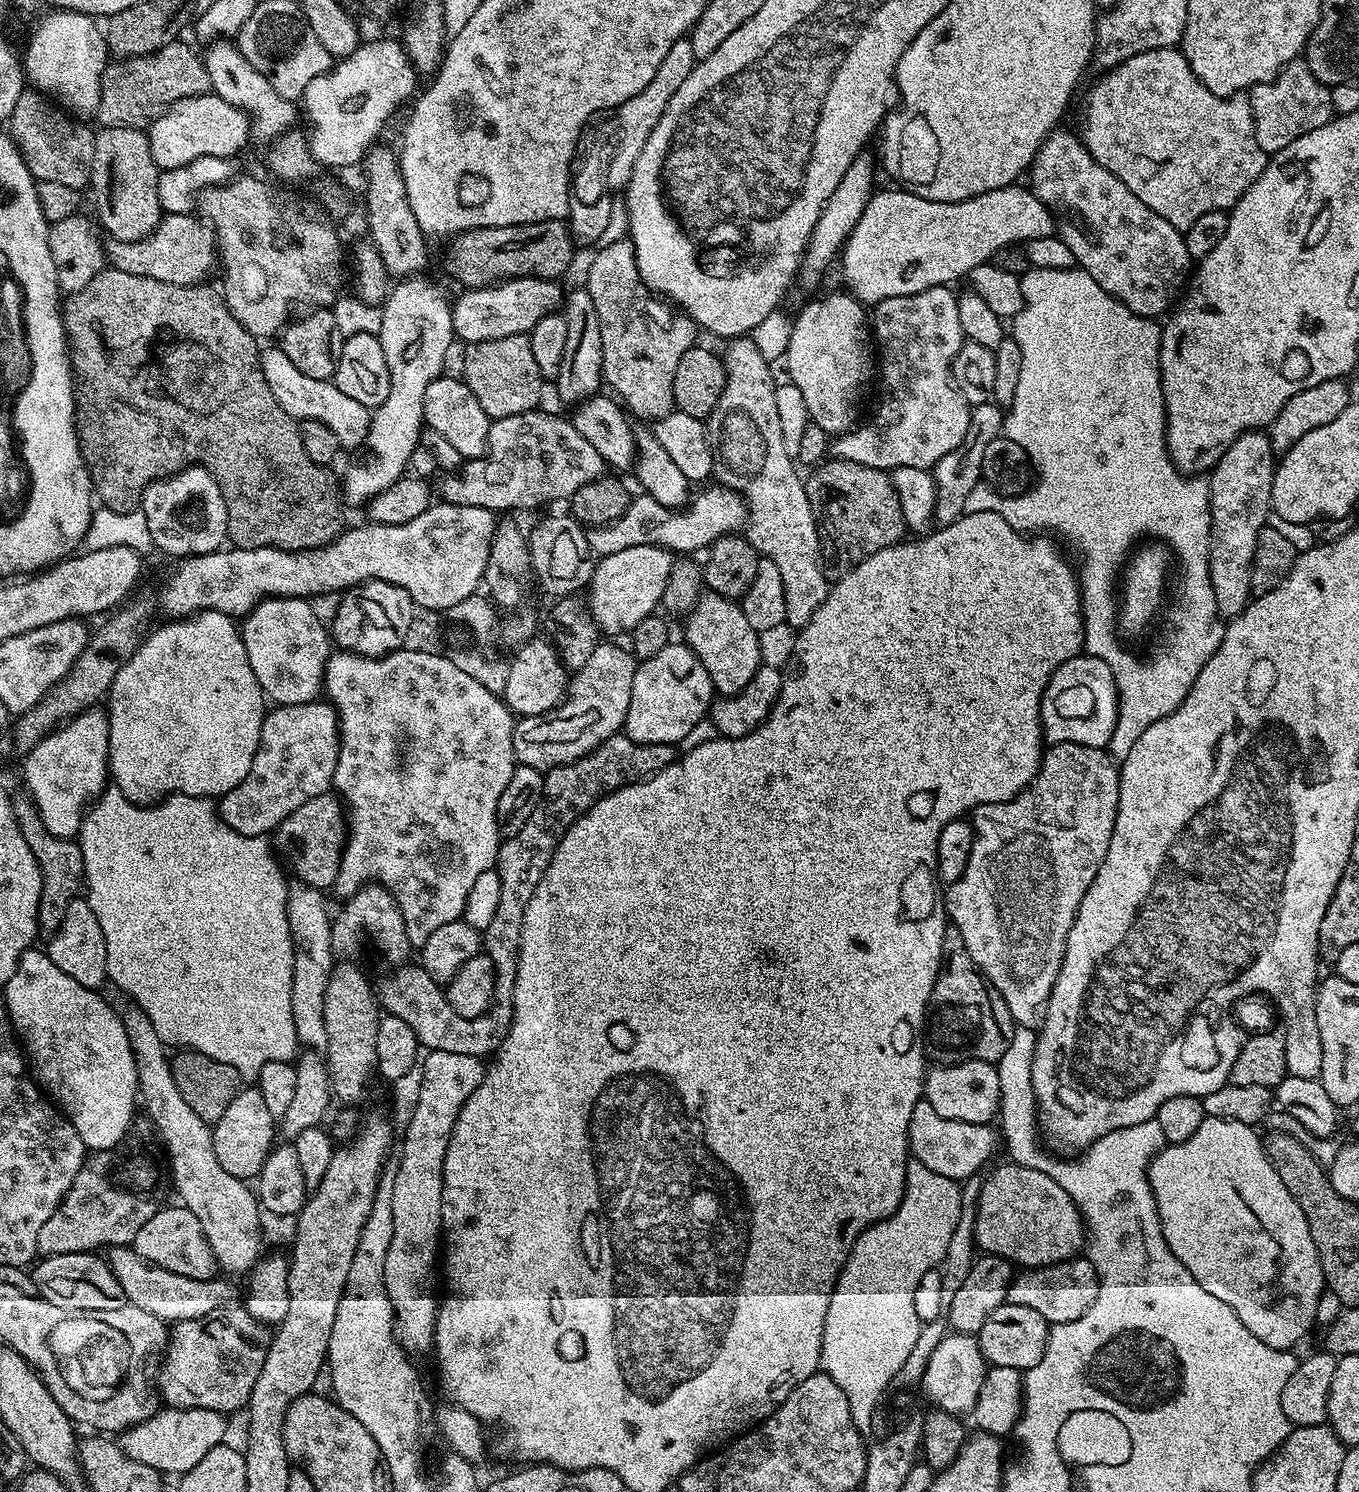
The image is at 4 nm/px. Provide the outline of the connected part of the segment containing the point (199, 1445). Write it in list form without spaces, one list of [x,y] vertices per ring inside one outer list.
[[[165,1407],[144,1423],[128,1429],[118,1443],[127,1456],[134,1458],[134,1462],[142,1462],[142,1466],[150,1466],[161,1474],[183,1474],[198,1466],[214,1446],[225,1443],[224,1420],[225,1413],[214,1410]]]

